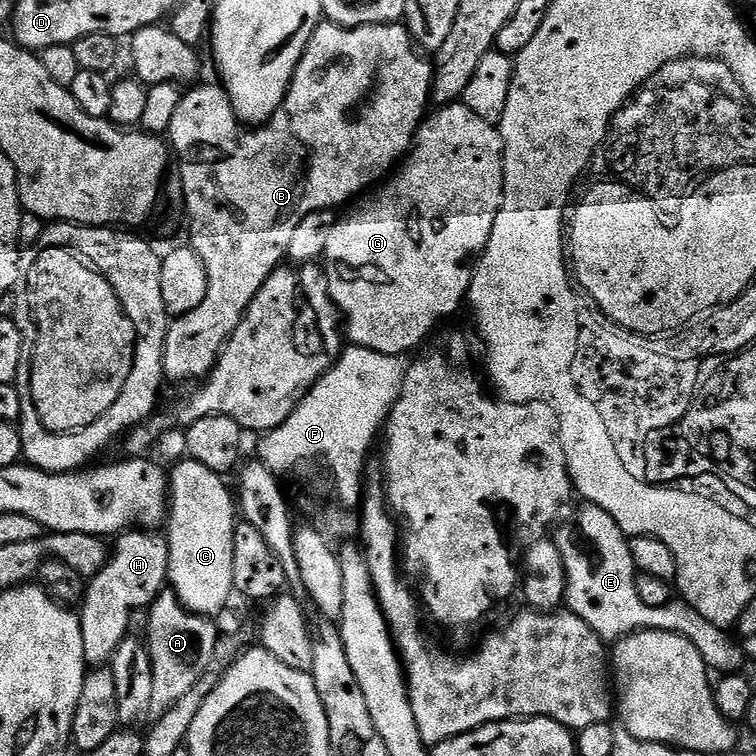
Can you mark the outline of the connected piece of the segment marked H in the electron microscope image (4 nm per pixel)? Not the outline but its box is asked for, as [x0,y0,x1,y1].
[78,530,170,665]

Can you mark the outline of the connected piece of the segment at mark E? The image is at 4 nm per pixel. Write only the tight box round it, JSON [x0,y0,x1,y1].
[554,503,744,673]

